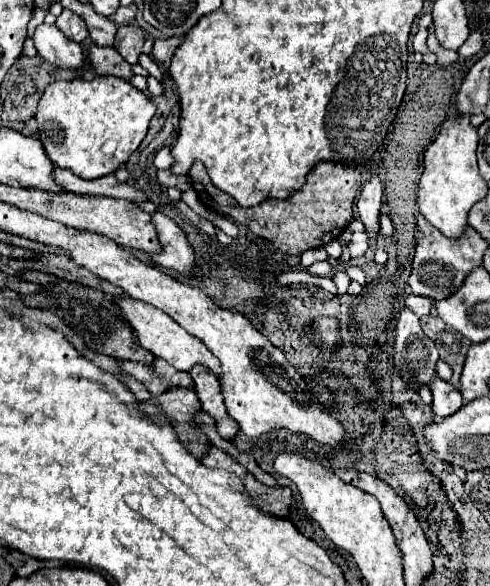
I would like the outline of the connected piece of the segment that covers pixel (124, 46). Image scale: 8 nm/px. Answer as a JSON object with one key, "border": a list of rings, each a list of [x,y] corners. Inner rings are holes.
{"border":[[[125,25],[117,29],[115,47],[123,55],[123,59],[127,59],[131,65],[137,63],[143,43],[145,43],[145,31],[139,25]]]}

